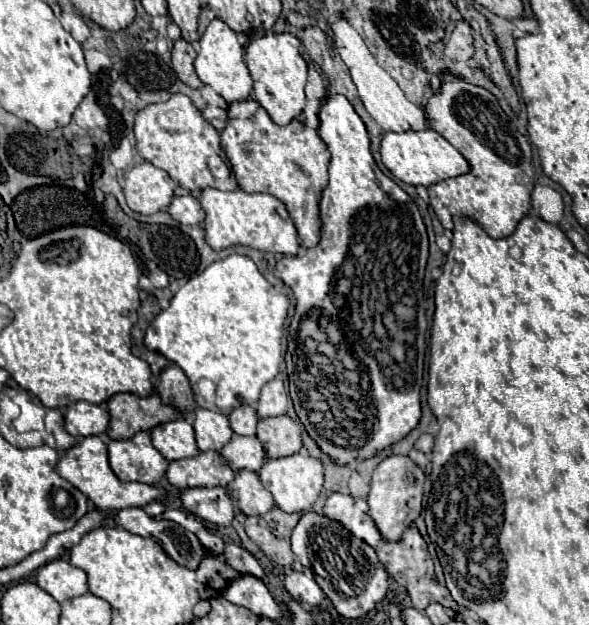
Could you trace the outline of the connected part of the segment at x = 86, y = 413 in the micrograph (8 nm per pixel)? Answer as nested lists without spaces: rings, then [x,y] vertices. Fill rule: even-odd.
[[[74,402],[66,408],[64,414],[64,426],[66,432],[74,438],[82,436],[98,436],[108,428],[110,416],[108,410],[90,402]]]

